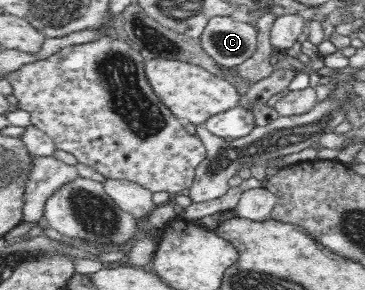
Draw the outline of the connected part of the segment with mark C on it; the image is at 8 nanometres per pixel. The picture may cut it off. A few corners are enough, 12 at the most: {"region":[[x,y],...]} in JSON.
{"region":[[231,16],[209,19],[200,44],[217,64],[242,65],[258,30]]}

